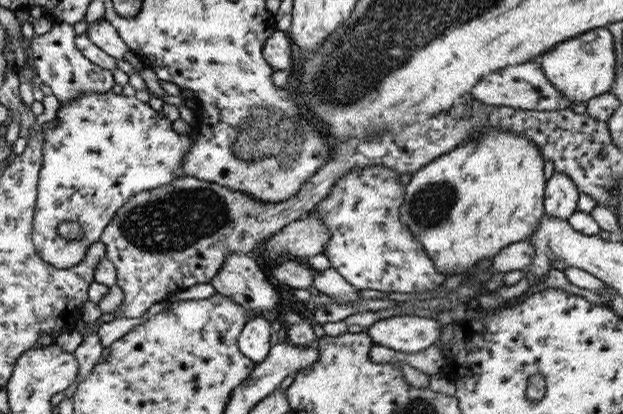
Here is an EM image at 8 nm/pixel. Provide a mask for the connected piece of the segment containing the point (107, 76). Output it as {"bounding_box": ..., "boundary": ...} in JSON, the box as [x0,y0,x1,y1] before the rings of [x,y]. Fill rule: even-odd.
{"bounding_box":[30,23,114,106],"boundary":[[[57,23],[48,32],[33,35],[30,40],[30,57],[36,76],[41,84],[51,88],[52,95],[61,106],[68,105],[68,101],[76,101],[84,93],[107,94],[114,86],[112,73],[85,59],[71,38],[71,26]]]}

